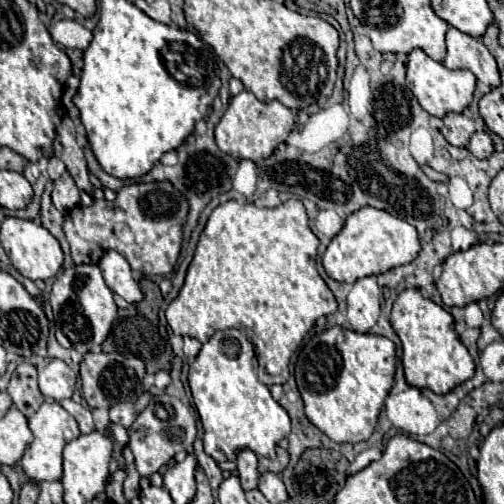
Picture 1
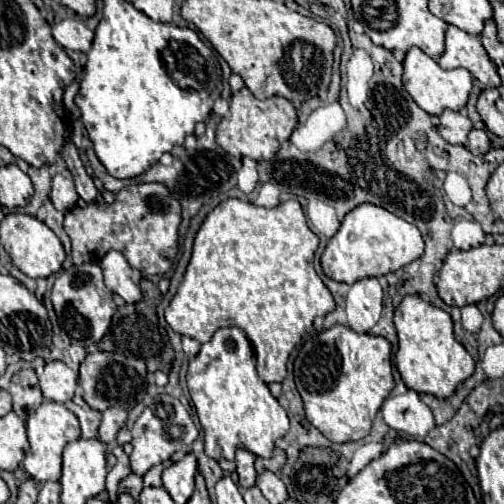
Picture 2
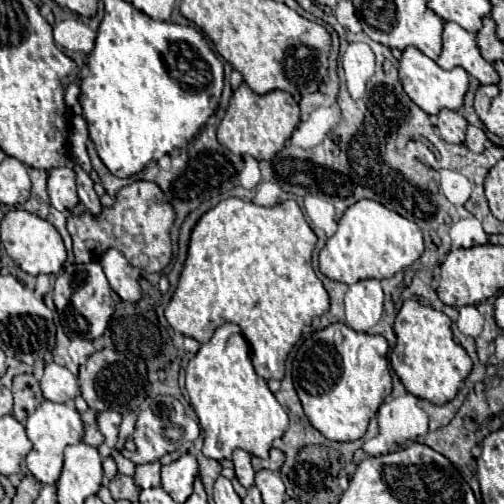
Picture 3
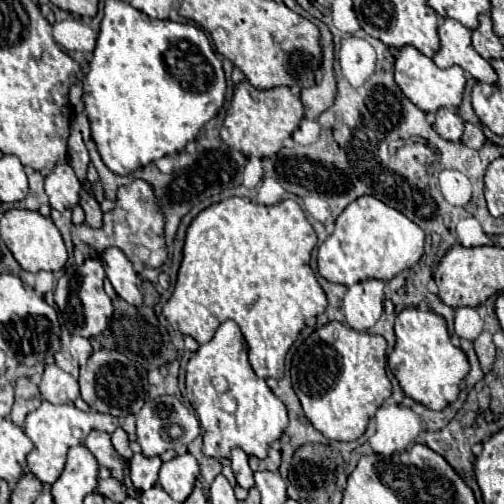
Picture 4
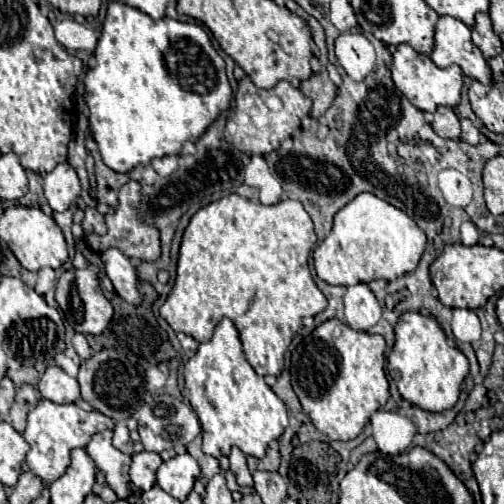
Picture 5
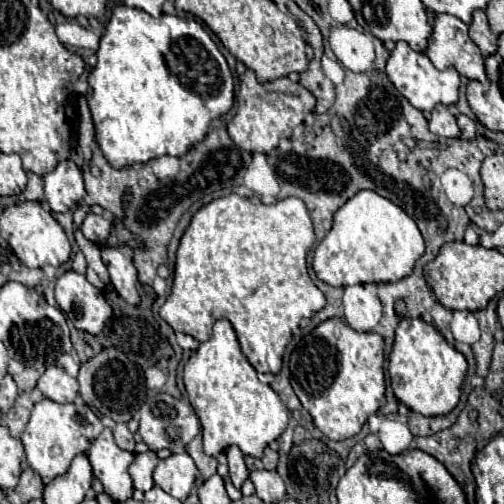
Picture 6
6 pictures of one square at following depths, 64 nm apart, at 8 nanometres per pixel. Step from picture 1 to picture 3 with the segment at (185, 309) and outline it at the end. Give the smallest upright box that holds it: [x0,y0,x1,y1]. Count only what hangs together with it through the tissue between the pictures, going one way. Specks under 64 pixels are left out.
[164,198,330,380]

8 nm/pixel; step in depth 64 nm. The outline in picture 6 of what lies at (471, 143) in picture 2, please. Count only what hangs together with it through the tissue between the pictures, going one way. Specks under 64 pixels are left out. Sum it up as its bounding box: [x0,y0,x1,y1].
[456,114,476,140]

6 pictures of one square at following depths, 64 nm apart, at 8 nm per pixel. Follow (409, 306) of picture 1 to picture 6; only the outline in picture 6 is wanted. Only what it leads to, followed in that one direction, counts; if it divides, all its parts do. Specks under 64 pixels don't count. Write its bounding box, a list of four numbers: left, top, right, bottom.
[388,318,466,416]

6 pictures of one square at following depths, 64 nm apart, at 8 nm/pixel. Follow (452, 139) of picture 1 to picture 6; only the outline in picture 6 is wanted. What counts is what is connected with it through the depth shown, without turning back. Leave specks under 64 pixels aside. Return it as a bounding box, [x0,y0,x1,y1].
[430,104,460,138]

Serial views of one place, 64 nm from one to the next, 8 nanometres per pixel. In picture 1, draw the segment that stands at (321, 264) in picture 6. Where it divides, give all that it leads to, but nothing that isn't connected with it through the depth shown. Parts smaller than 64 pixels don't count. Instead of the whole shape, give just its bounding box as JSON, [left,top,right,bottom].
[322,208,420,282]

